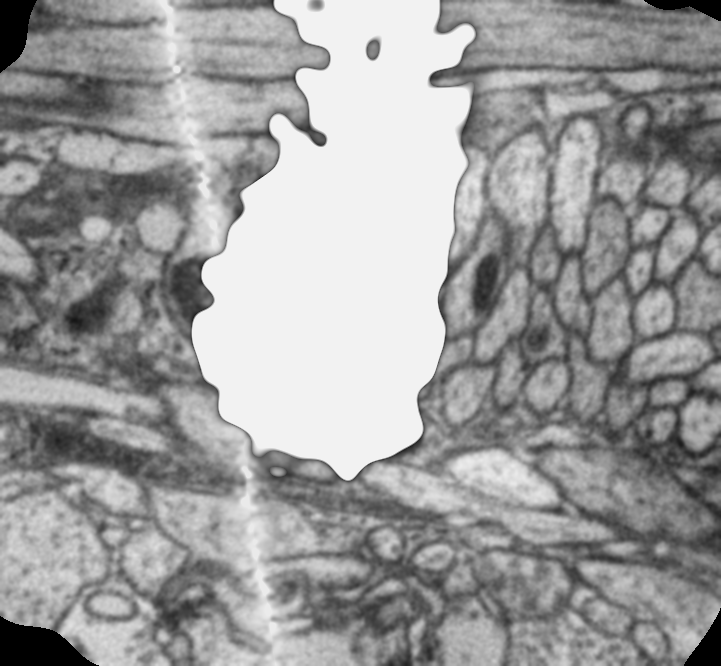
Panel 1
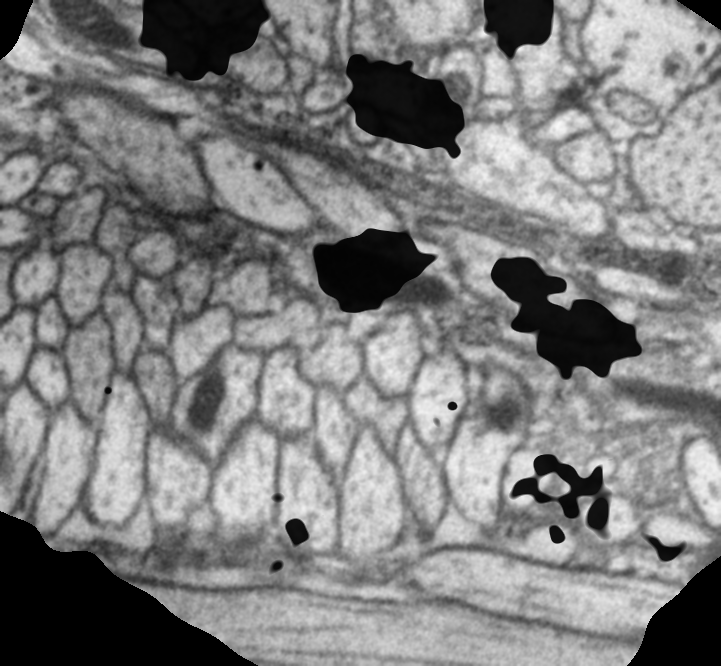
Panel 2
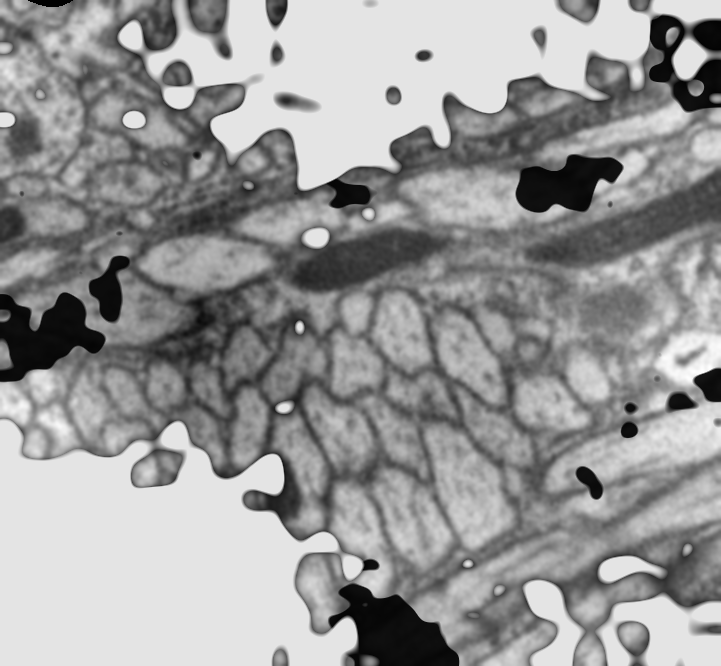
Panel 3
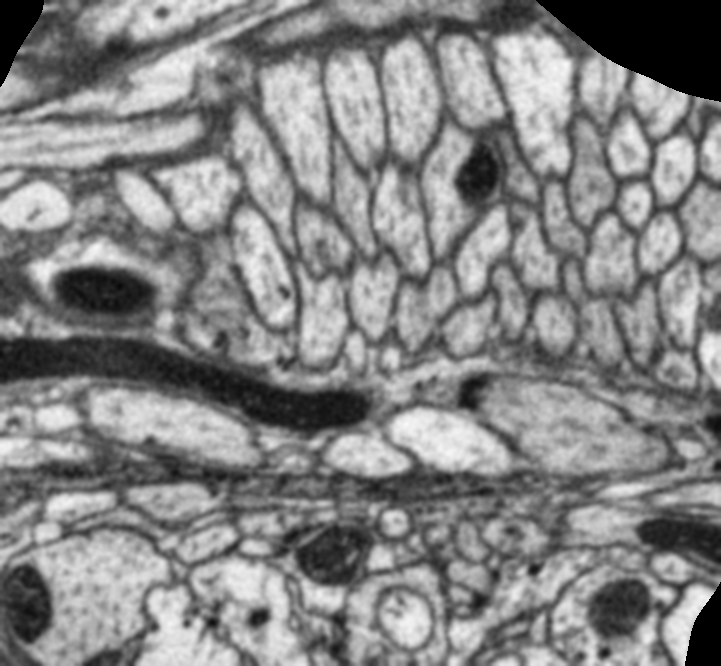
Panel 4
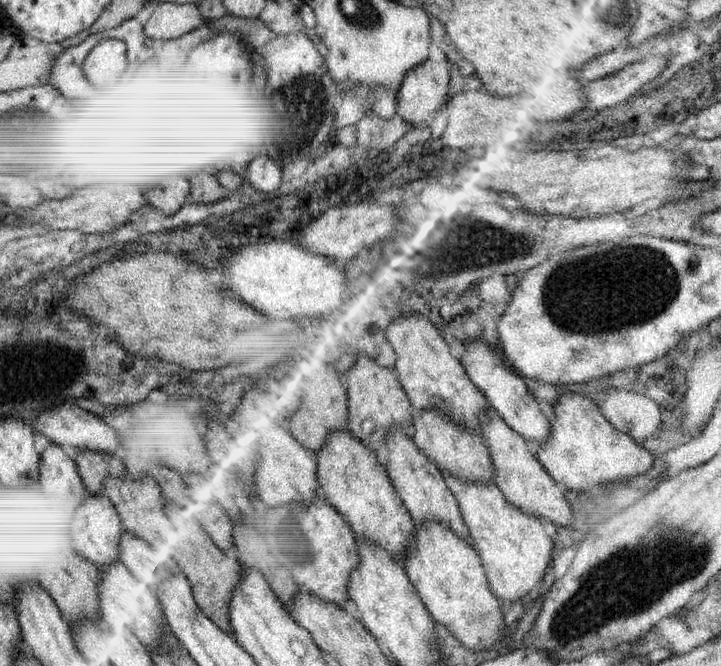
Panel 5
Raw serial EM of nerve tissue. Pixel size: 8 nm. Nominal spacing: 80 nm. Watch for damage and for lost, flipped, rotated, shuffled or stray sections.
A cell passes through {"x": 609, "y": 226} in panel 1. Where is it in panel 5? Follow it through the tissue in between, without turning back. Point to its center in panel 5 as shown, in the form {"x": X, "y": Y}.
{"x": 214, "y": 577}

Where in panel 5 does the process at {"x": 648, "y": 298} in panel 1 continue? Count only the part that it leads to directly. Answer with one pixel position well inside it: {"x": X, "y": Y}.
{"x": 95, "y": 529}

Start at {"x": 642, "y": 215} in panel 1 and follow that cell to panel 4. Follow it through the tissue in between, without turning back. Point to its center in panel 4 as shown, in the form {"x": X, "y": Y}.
{"x": 630, "y": 152}

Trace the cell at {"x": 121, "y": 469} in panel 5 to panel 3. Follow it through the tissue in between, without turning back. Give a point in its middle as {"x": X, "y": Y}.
{"x": 90, "y": 407}

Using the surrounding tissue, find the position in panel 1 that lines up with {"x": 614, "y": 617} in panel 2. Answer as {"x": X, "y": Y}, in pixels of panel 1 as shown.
{"x": 42, "y": 94}

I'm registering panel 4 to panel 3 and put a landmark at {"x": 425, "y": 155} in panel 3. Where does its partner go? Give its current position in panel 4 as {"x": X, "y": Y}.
{"x": 247, "y": 484}

